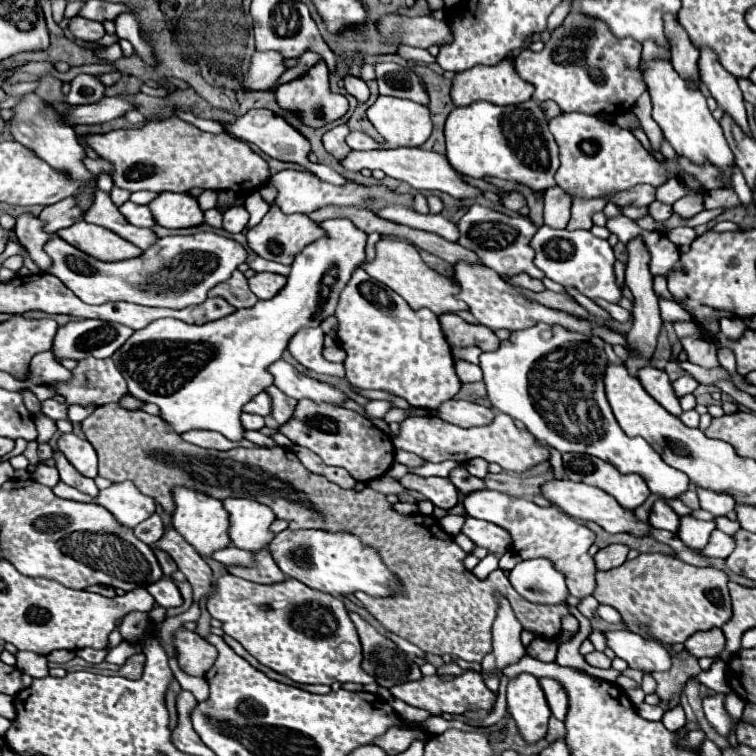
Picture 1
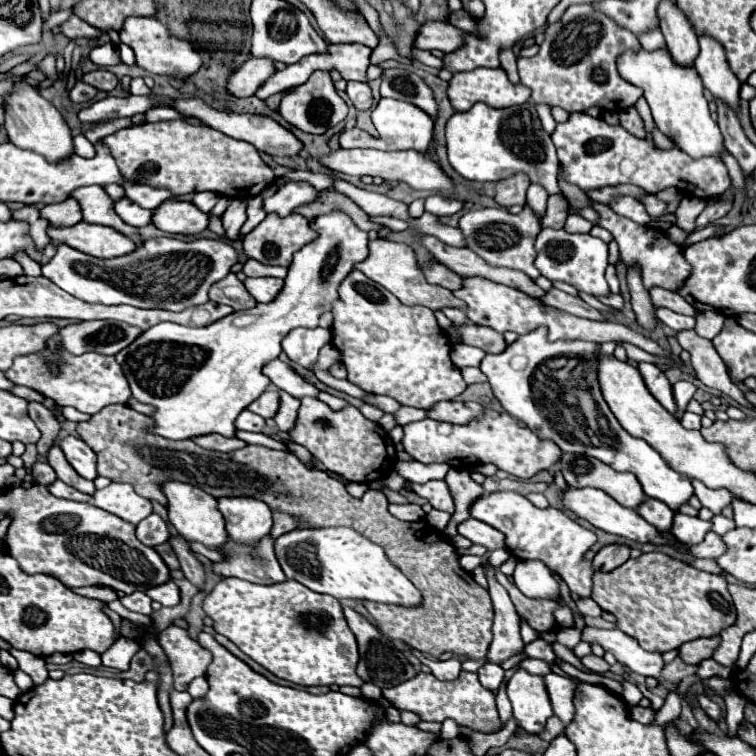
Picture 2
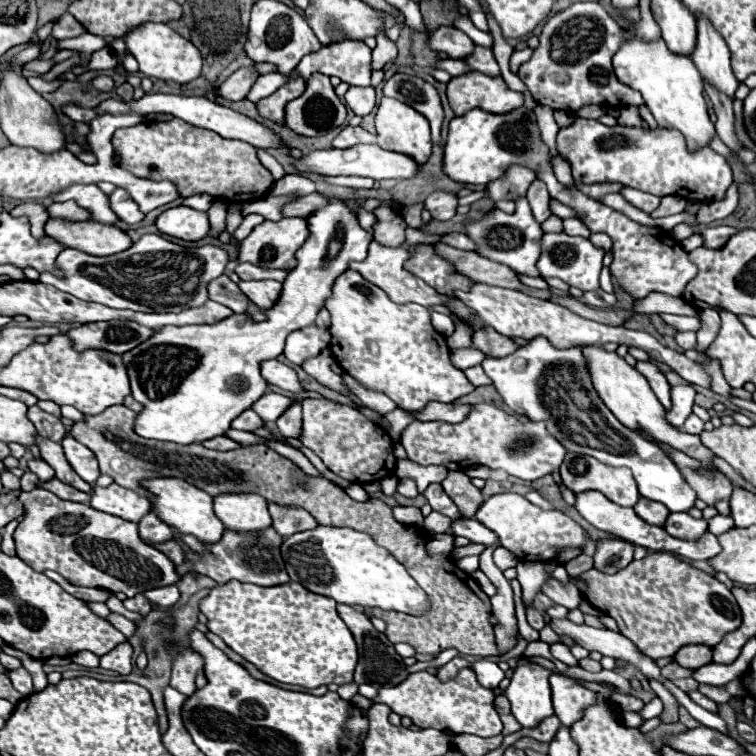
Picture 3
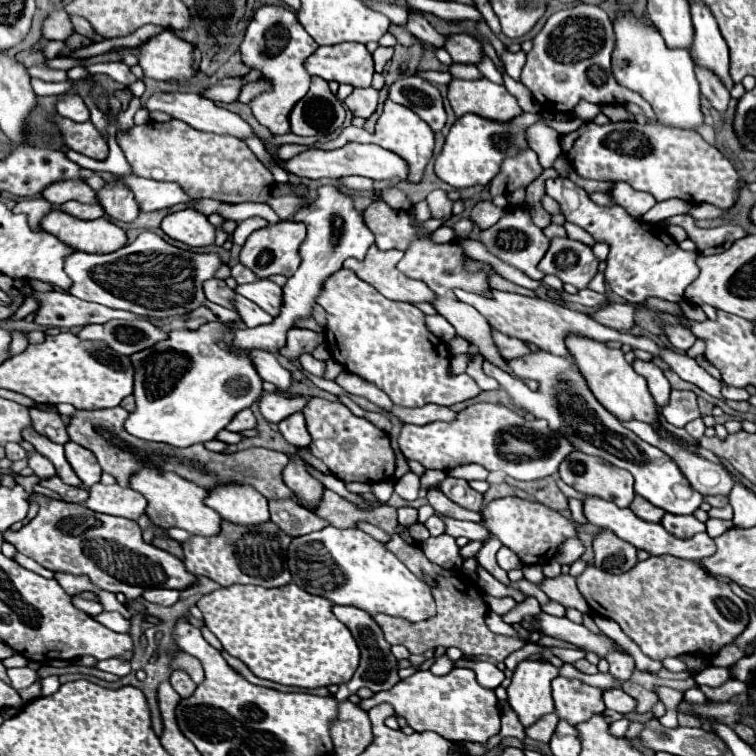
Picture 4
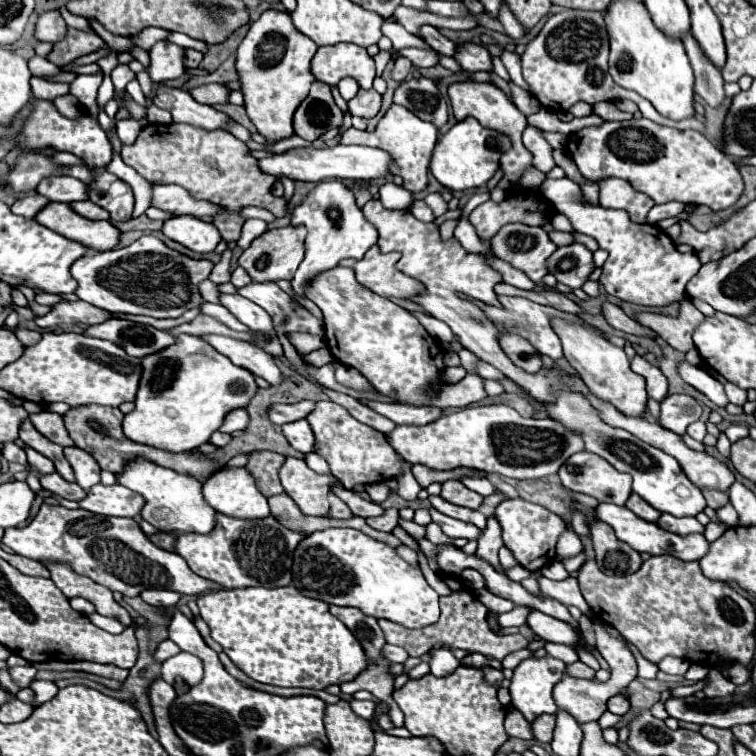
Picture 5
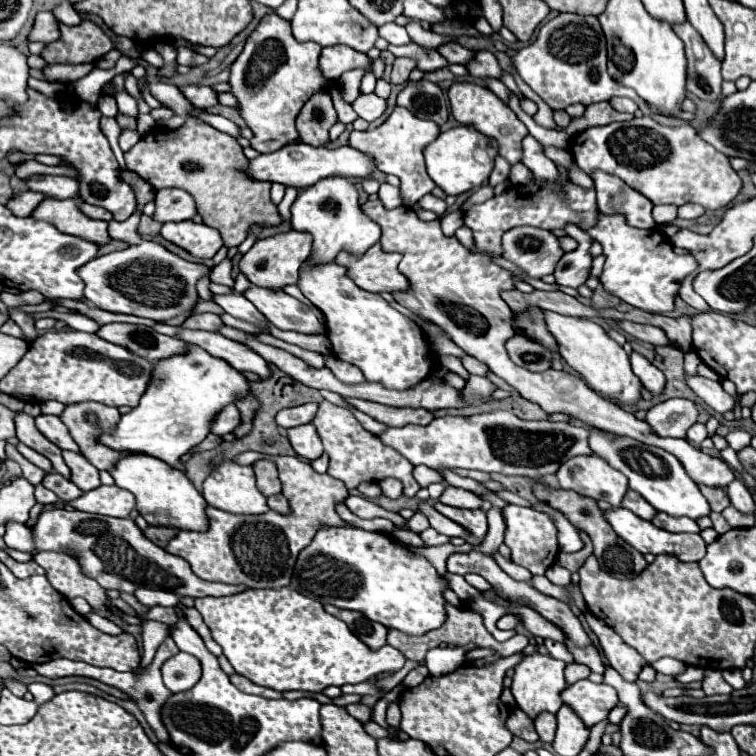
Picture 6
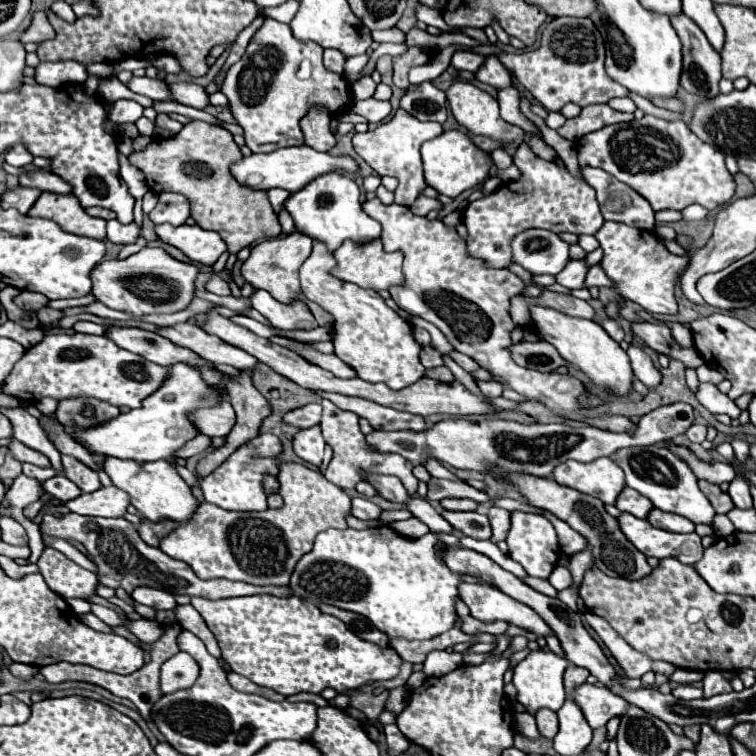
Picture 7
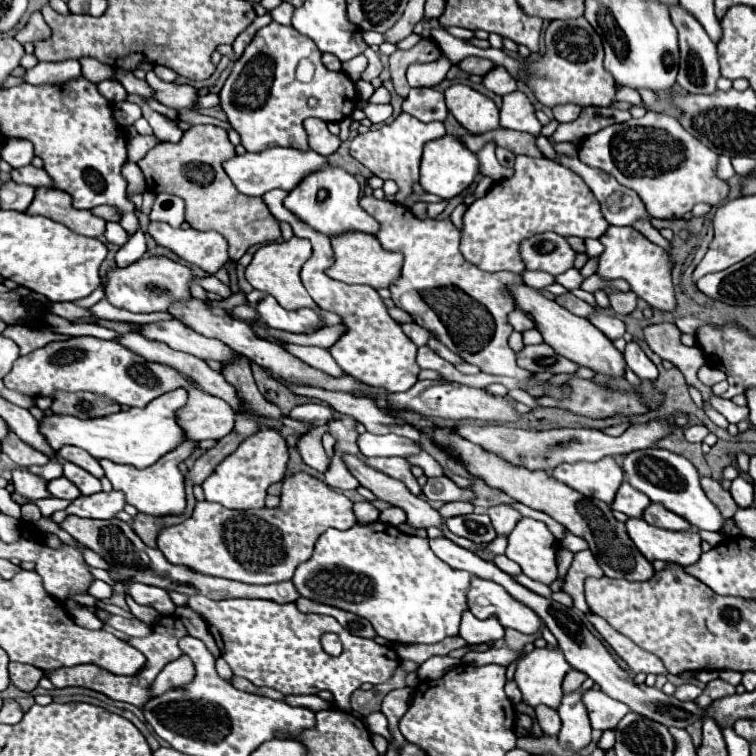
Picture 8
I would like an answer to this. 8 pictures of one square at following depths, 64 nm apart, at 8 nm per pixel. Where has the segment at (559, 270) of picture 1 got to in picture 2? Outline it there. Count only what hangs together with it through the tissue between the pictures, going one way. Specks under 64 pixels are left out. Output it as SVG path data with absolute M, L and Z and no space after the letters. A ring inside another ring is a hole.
M542 228L536 236L536 268L546 276L548 280L556 282L562 280L566 284L572 284L578 292L586 292L592 296L608 296L610 286L606 282L606 268L608 268L608 244L600 238L594 238L590 234L570 234L566 230L554 230L554 228Z

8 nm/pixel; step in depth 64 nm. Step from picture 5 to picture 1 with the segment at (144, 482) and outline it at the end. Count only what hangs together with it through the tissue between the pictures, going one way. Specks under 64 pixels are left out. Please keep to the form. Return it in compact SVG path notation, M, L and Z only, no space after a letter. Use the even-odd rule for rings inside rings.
M174 488L174 502L176 502L176 510L172 514L172 526L190 546L194 546L194 550L200 556L210 558L216 550L222 550L230 544L230 536L228 536L230 516L224 510L224 504L220 500L206 496L202 492L190 490L190 488Z

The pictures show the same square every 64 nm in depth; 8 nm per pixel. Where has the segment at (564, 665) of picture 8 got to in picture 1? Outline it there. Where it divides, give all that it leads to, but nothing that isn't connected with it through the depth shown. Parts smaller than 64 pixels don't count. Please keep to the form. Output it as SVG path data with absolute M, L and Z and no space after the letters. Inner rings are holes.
M520 674L508 682L508 712L528 744L536 744L546 736L552 712L536 676Z

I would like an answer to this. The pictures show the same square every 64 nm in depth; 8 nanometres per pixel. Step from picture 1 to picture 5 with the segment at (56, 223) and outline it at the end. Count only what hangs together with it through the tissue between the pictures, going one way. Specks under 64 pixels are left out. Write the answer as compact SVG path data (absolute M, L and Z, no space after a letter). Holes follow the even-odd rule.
M86 200L86 202L72 202L70 208L72 208L76 214L80 214L80 216L84 216L84 218L88 218L88 220L110 220L108 212L106 212L104 208L100 208L98 204L90 202L90 200Z

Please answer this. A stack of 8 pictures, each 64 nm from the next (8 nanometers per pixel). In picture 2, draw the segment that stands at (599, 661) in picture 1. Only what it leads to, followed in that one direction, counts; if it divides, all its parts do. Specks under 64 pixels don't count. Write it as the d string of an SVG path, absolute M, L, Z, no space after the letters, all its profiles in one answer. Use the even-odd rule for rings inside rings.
M594 654L584 656L582 664L584 664L584 668L588 668L592 672L598 672L598 674L606 674L610 670L610 664L602 656L594 656Z

